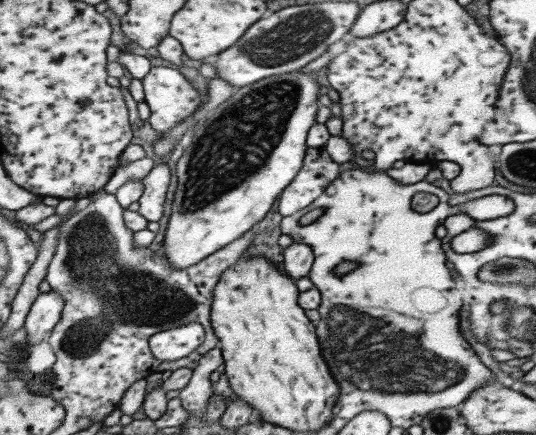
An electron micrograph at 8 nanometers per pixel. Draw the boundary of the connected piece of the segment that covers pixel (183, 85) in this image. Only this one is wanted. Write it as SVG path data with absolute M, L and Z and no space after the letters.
M154 66L141 79L143 89L143 101L149 107L150 127L163 135L170 131L177 123L186 119L201 103L200 95L196 89L182 76L178 70L164 66Z

